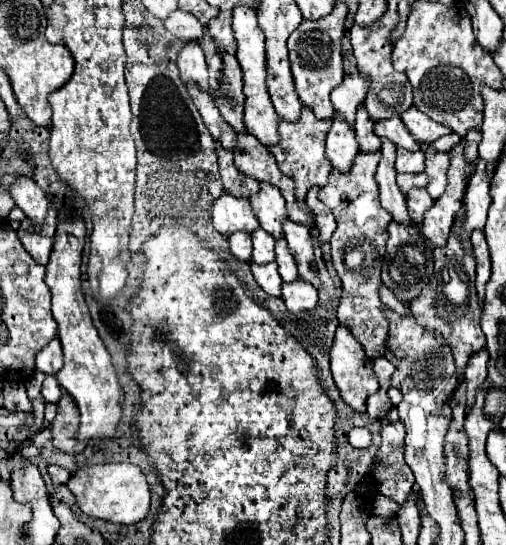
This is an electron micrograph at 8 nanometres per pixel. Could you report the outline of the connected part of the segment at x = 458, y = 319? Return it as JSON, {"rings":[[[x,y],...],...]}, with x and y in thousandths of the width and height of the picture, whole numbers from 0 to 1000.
{"rings":[[[893,422],[885,448],[877,455],[858,455],[858,503],[846,525],[826,547],[810,554],[814,580],[838,606],[854,606],[877,620],[893,639],[901,679],[909,686],[905,705],[917,697],[917,675],[925,657],[949,646],[960,635],[960,617],[949,606],[949,558],[937,528],[941,510],[941,477],[933,466],[921,466],[905,444],[901,422]]]}

